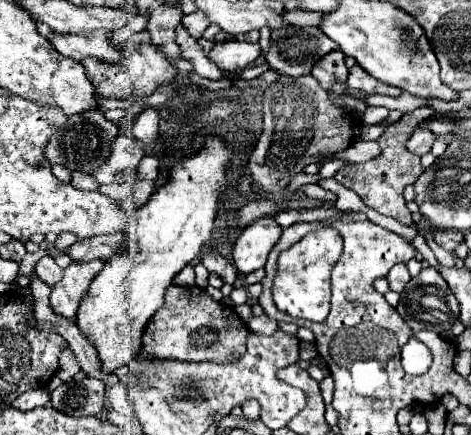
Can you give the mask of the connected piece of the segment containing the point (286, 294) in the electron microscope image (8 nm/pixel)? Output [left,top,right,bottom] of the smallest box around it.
[274,227,342,321]

